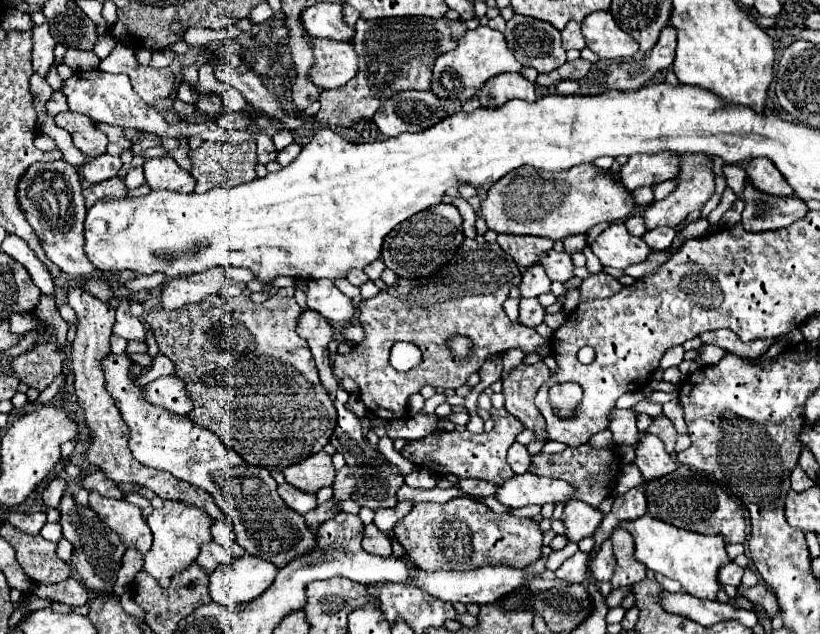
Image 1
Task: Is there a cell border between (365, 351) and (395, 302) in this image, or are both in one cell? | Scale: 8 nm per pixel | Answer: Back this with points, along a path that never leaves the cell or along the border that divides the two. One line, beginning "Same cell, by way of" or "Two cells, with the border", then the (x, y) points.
Same cell, by way of (369, 351), (375, 346), (390, 332), (387, 312)

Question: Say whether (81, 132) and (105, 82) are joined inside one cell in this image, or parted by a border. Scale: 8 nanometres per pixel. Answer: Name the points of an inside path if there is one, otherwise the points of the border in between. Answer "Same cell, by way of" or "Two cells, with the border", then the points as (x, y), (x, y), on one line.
Two cells, with the border (69, 110), (76, 111), (78, 114), (86, 115), (86, 118), (92, 119), (92, 122), (94, 122)

